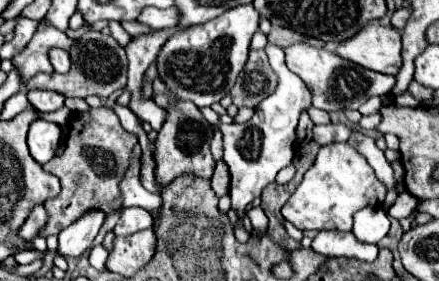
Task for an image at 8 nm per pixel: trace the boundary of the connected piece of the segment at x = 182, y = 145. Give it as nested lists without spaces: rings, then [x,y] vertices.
[[[173,98],[173,104],[165,108],[167,118],[163,122],[163,140],[155,142],[155,176],[159,182],[171,182],[175,176],[183,172],[191,172],[201,178],[211,178],[215,160],[209,150],[209,142],[213,138],[213,126],[203,118],[201,110],[193,102],[185,102]]]

